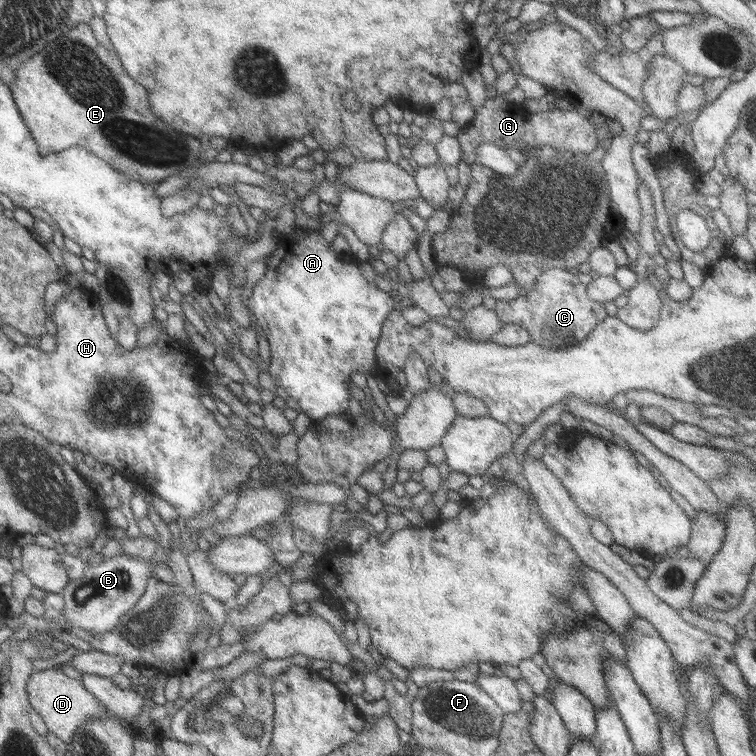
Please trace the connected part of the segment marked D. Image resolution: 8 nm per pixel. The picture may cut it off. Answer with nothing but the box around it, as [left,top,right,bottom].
[27,667,108,744]

